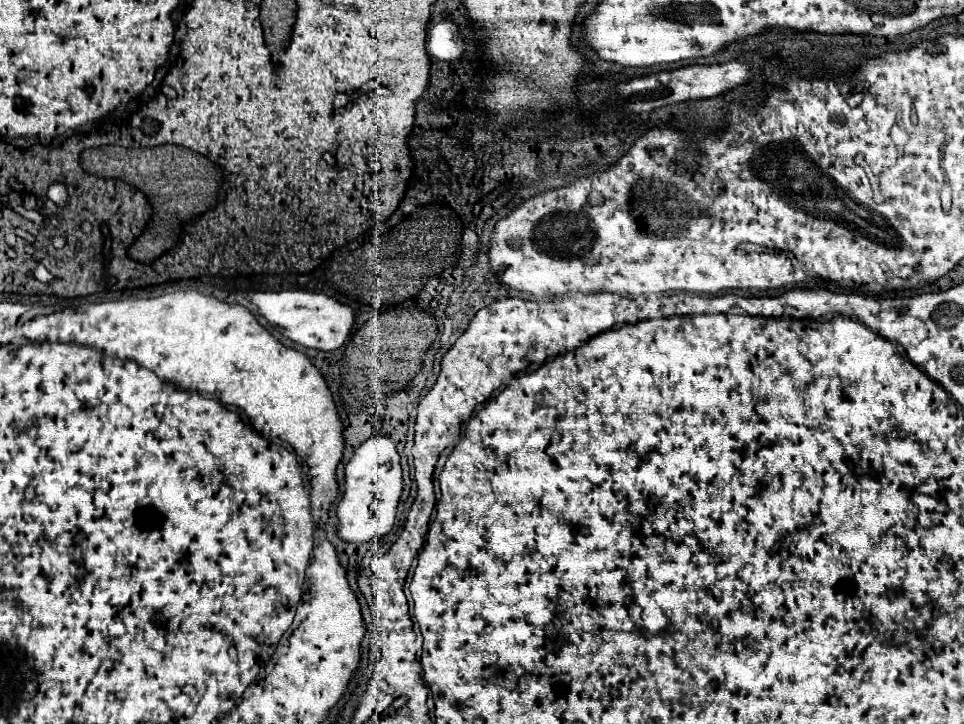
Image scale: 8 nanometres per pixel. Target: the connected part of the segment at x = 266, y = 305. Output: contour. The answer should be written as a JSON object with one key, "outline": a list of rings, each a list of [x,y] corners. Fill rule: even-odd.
{"outline":[[[264,291],[264,293],[250,295],[250,299],[260,309],[260,313],[268,319],[268,323],[278,327],[284,337],[310,349],[320,349],[320,351],[340,349],[354,325],[354,309],[324,293]]]}

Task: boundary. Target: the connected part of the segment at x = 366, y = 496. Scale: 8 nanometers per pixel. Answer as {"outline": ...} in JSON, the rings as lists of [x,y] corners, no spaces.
{"outline":[[[376,435],[362,443],[346,465],[346,491],[336,507],[340,519],[338,535],[350,543],[364,543],[386,535],[396,519],[396,507],[402,495],[402,469],[396,443],[390,437]]]}

